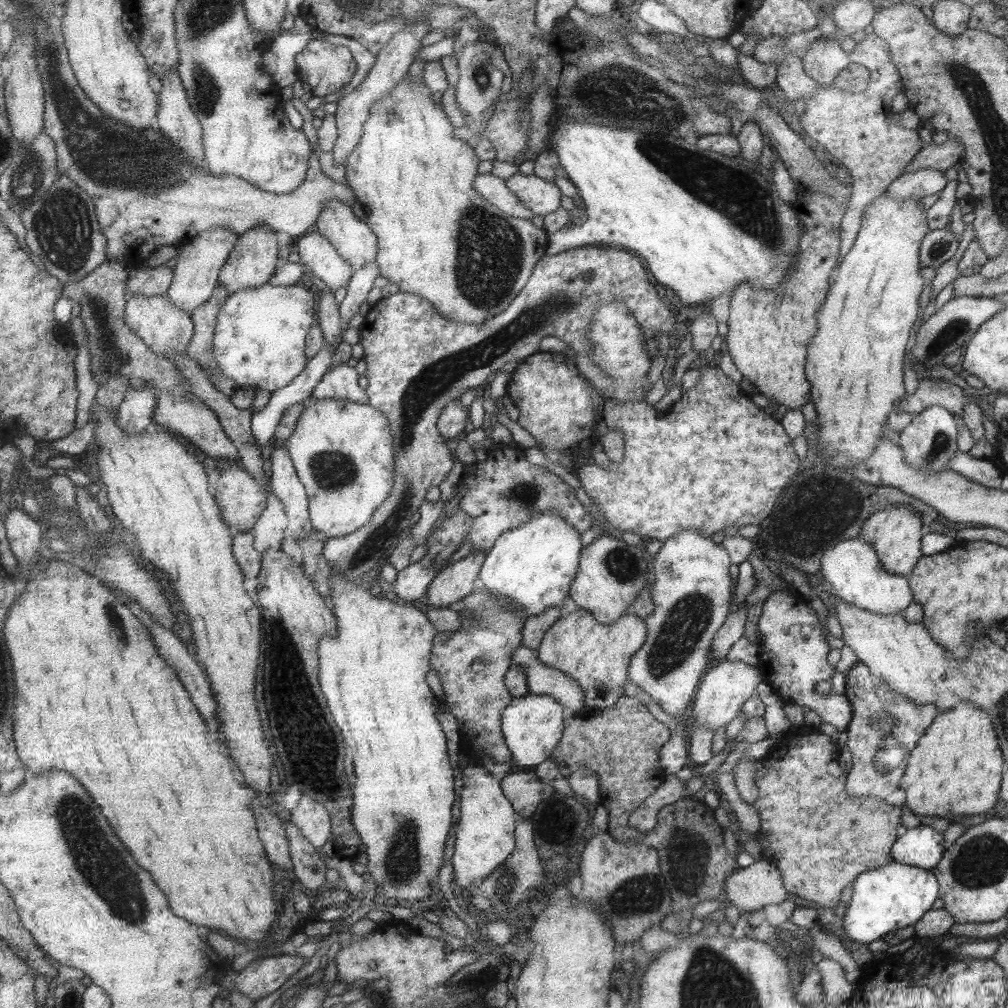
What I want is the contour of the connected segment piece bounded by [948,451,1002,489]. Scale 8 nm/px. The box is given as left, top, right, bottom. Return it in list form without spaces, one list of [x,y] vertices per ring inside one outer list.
[[[957,451],[949,461],[948,468],[976,484],[994,489],[1000,488],[1002,475],[993,464],[983,458],[974,458],[968,453]]]

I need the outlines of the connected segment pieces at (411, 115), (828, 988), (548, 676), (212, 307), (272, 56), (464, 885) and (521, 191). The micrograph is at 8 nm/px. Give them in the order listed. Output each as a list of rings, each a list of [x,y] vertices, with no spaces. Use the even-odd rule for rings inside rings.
[[[405,77],[396,88],[393,88],[393,92],[387,93],[376,104],[373,104],[369,118],[364,124],[364,136],[361,137],[360,144],[357,144],[350,154],[344,166],[344,175],[346,184],[353,190],[352,194],[355,195],[358,203],[366,212],[367,227],[376,237],[377,251],[374,261],[379,268],[379,275],[385,278],[387,283],[397,285],[399,291],[416,294],[429,301],[433,309],[449,321],[481,323],[503,313],[519,294],[519,290],[524,288],[523,284],[527,282],[527,278],[531,277],[537,260],[545,254],[548,234],[543,229],[536,228],[531,221],[505,215],[503,211],[499,211],[491,203],[486,202],[476,190],[473,190],[472,184],[478,174],[479,158],[473,154],[473,150],[465,141],[453,138],[451,132],[454,127],[451,126],[449,118],[443,114],[441,103],[435,103],[431,99],[431,95],[432,92],[421,81],[411,82],[409,78]]]
[[[823,957],[815,968],[819,971],[825,1003],[839,1006],[851,1000],[855,989],[845,980],[845,974],[837,962]]]
[[[517,646],[512,652],[512,664],[523,667],[528,695],[553,697],[564,708],[564,718],[583,713],[583,692],[580,687],[563,672],[540,663],[537,650]]]
[[[217,283],[213,296],[200,308],[193,309],[192,314],[194,334],[193,339],[188,343],[185,355],[193,359],[205,373],[215,389],[219,393],[230,397],[240,388],[233,384],[233,380],[225,378],[221,370],[217,370],[217,360],[214,357],[214,346],[212,339],[215,335],[217,316],[228,298],[228,291],[223,285]]]
[[[295,17],[293,27],[290,30],[281,31],[280,36],[271,40],[265,51],[261,54],[263,71],[269,75],[271,83],[280,89],[290,86],[298,80],[293,58],[297,52],[301,52],[307,46],[307,40],[311,38],[311,27]]]
[[[471,760],[462,771],[461,794],[459,795],[459,819],[455,831],[451,873],[455,886],[464,893],[481,877],[489,876],[500,868],[516,848],[515,830],[517,815],[512,804],[505,798],[500,779],[485,771],[479,760]]]
[[[517,171],[503,180],[503,183],[533,215],[543,217],[560,207],[562,195],[553,181],[545,181],[534,174],[524,175]]]

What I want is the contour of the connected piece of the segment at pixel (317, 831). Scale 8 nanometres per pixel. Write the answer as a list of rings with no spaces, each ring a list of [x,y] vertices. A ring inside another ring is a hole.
[[[303,796],[297,807],[291,810],[290,822],[299,827],[299,833],[313,845],[313,848],[322,847],[330,836],[330,819],[321,804]]]

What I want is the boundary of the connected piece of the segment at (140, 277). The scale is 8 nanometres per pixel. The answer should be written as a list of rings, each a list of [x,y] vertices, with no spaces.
[[[161,265],[157,268],[131,269],[129,282],[127,282],[128,293],[139,293],[143,297],[163,295],[173,278],[173,270]]]

